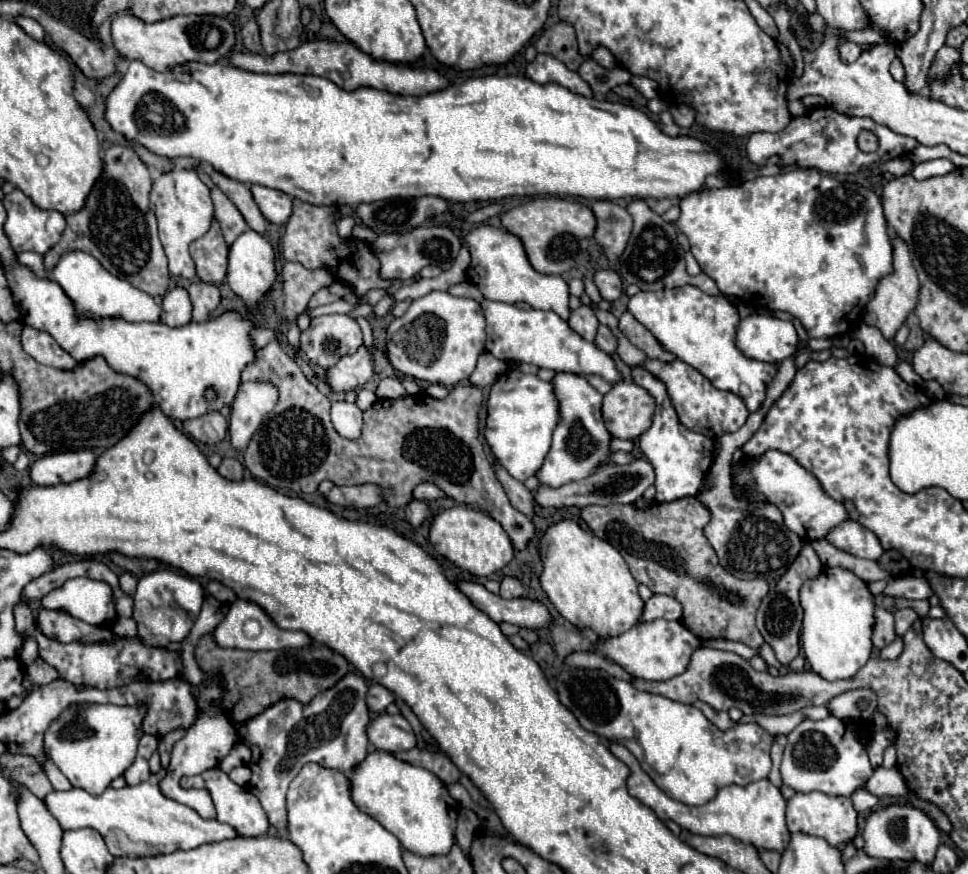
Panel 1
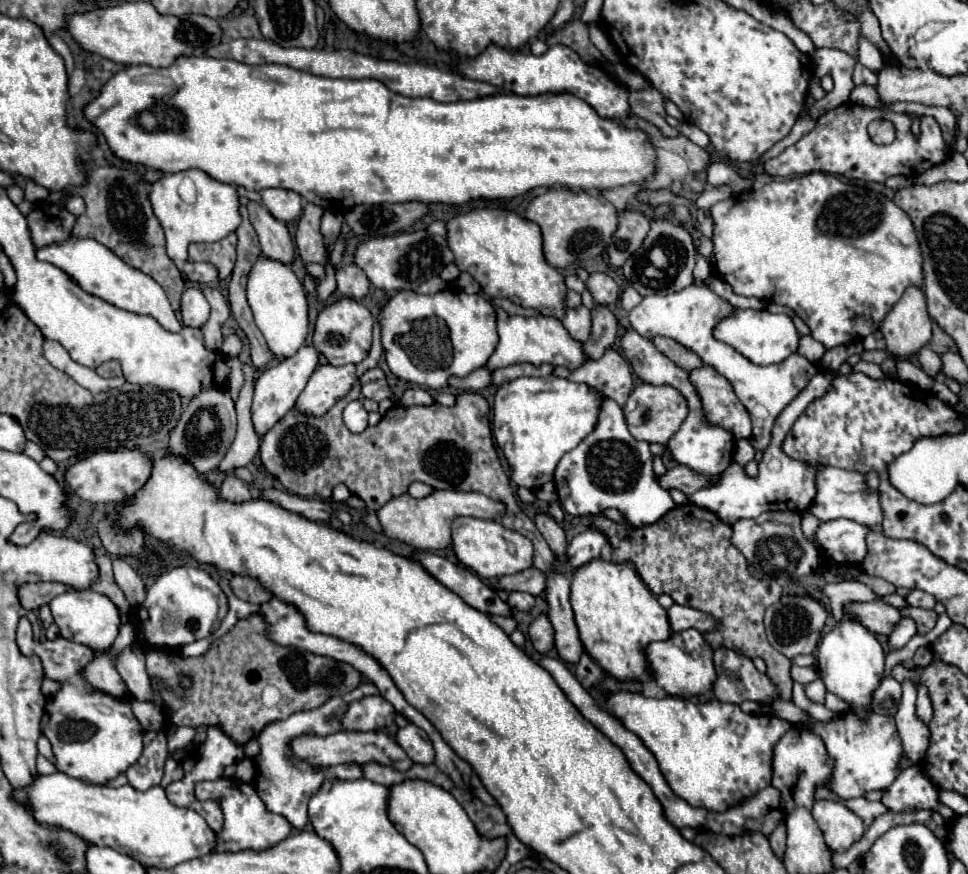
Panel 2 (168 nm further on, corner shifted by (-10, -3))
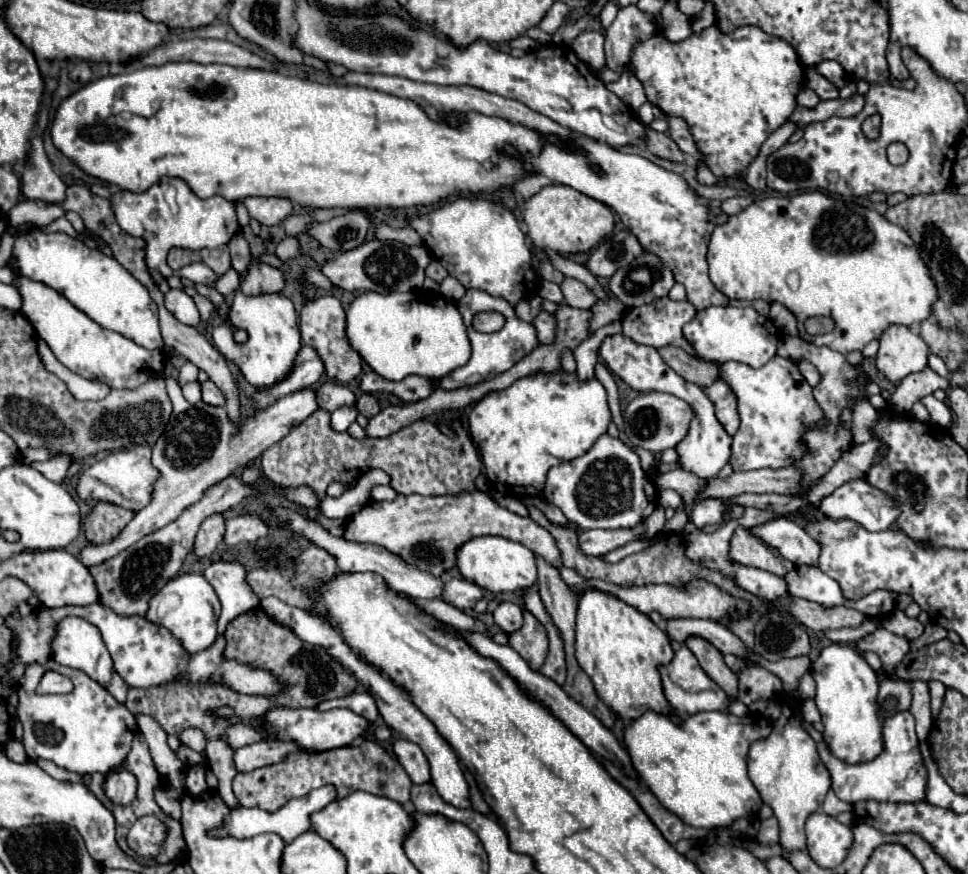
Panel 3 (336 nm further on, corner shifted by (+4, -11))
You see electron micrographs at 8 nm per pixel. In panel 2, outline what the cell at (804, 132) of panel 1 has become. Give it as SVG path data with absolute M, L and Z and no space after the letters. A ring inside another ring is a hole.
M844 103L822 117L818 117L816 127L804 135L798 143L784 149L778 157L764 161L764 171L772 177L790 177L790 175L804 175L812 171L824 171L832 175L844 175L848 179L864 179L864 181L878 181L884 183L892 175L920 175L926 169L942 163L946 159L944 153L944 139L940 125L932 117L922 117L920 135L910 131L910 117L868 109L856 103ZM874 119L892 121L896 127L896 139L892 145L874 145L866 133L866 127Z

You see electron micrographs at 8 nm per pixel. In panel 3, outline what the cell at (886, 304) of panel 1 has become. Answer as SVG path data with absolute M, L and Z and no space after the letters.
M890 325L880 337L876 367L892 381L900 383L906 375L926 369L928 345L904 325Z

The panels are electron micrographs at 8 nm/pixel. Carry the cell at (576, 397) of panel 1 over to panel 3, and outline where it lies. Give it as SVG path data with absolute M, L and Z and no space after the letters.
M606 433L582 457L548 471L544 499L560 507L566 519L582 531L626 529L650 517L656 507L656 489L642 471L638 455L620 439L612 439Z

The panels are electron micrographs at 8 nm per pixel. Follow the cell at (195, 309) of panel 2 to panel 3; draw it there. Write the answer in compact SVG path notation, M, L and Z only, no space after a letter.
M170 289L166 295L164 295L164 305L166 309L178 319L182 321L184 325L192 325L196 327L200 323L200 313L194 305L194 299L188 297L184 293L184 289Z

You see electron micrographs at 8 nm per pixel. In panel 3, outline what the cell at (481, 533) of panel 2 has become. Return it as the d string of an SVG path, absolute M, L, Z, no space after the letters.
M476 537L464 543L458 551L458 569L464 579L476 583L478 587L498 595L506 591L522 591L538 581L536 555L522 543L504 537Z

